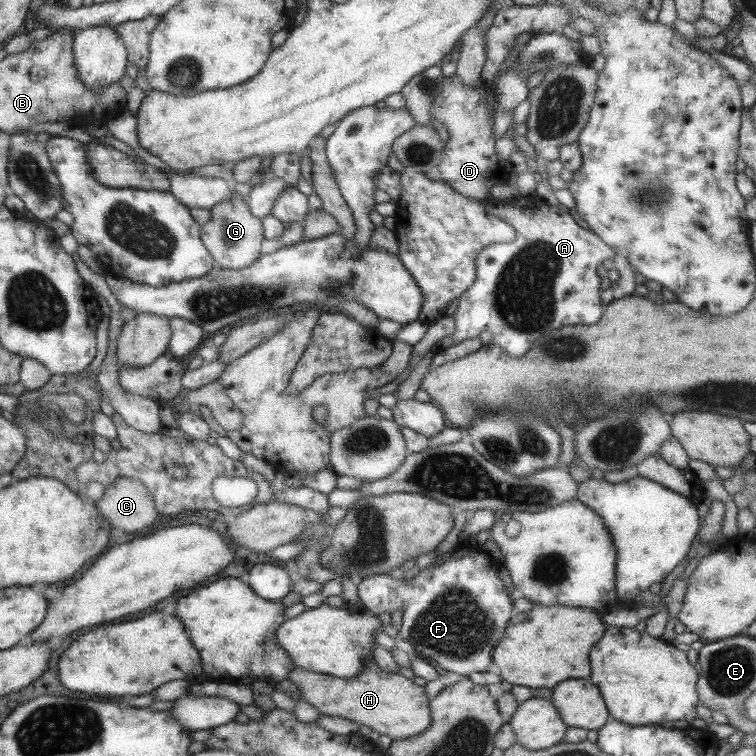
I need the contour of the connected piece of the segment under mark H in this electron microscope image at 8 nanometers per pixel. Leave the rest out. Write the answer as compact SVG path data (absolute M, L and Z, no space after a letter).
M372 658L365 660L363 670L353 678L337 678L294 666L287 674L287 679L300 690L301 697L317 709L319 714L347 718L395 740L417 736L431 722L429 701L424 687L414 684L400 673L381 670Z

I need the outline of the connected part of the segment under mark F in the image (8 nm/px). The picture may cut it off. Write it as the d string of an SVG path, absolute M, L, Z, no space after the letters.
M480 551L469 552L466 555L461 556L460 558L446 558L441 564L431 564L427 566L417 574L405 580L405 578L392 578L390 574L376 574L374 576L365 576L359 584L356 586L357 596L360 599L359 604L361 607L365 607L369 612L373 613L375 616L379 616L383 612L388 612L391 614L394 610L398 608L402 608L402 621L401 625L398 628L398 637L405 640L405 642L409 642L411 644L413 650L424 659L435 660L437 664L443 669L449 672L455 672L455 674L459 674L462 678L466 678L467 674L470 672L480 672L485 674L487 666L491 664L491 650L495 648L495 645L501 638L503 638L503 632L505 632L505 626L507 626L507 622L509 622L509 618L511 618L511 606L513 606L513 602L511 602L511 597L507 595L507 590L505 590L505 586L503 586L503 582L499 579L497 575L498 568L500 567L499 562L493 560L489 555Z

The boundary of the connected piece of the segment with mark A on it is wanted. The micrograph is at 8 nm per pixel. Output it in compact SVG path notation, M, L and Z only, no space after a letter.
M536 194L515 195L507 202L490 200L489 203L497 218L513 226L515 239L511 243L487 245L479 252L475 258L475 280L457 299L457 308L452 314L455 331L435 342L431 350L433 354L467 338L478 338L481 332L489 332L491 344L499 346L510 358L520 358L534 340L547 331L555 330L559 326L595 324L601 316L603 305L599 300L600 278L597 268L606 258L614 257L614 250L588 228L577 225L567 208L560 204L547 205L545 200Z

